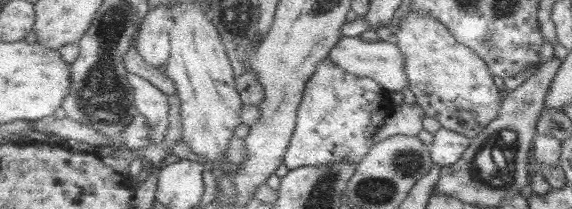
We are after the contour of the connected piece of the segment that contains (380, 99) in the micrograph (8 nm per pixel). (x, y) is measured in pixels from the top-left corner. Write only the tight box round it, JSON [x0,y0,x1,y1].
[282,57,392,170]

